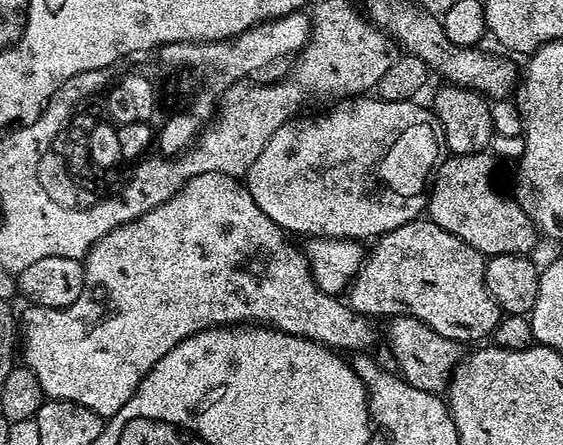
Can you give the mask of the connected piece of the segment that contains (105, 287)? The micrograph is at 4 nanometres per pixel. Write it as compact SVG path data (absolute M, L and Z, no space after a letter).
M221 171L202 173L198 177L186 180L170 197L170 201L166 201L162 205L158 205L158 209L150 209L150 213L106 233L106 237L102 237L102 241L94 244L82 260L84 288L78 301L74 301L74 305L58 309L32 307L29 310L28 328L25 331L23 328L22 331L22 359L24 355L23 362L34 373L34 377L38 377L47 398L74 401L78 405L86 405L86 409L90 409L102 417L110 417L114 413L118 413L118 409L122 409L122 405L126 405L126 401L130 401L130 397L134 397L138 385L154 369L154 365L158 361L162 361L162 357L166 357L166 353L170 353L170 349L174 349L176 345L186 341L191 335L205 331L207 327L267 325L303 339L312 339L316 343L339 349L341 352L348 351L344 353L364 353L372 349L368 347L372 347L376 343L377 320L366 315L359 315L347 302L327 295L322 289L318 289L312 271L308 268L308 259L304 256L303 250L299 246L295 247L288 240L291 238L283 227L270 221L270 217L266 217L266 213L262 213L262 209L258 209L254 197L250 197L247 186L241 180L239 183L238 180L236 175L227 175Z

